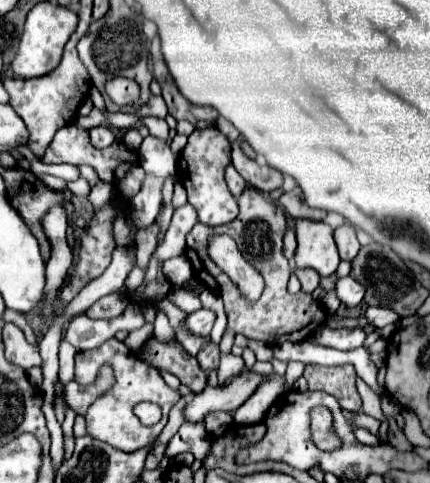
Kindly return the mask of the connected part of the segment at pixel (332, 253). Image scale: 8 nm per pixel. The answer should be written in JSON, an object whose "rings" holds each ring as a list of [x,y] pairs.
{"rings":[[[296,220],[298,248],[294,262],[298,268],[314,268],[320,276],[330,276],[340,264],[340,256],[332,238],[332,228],[324,222]]]}

